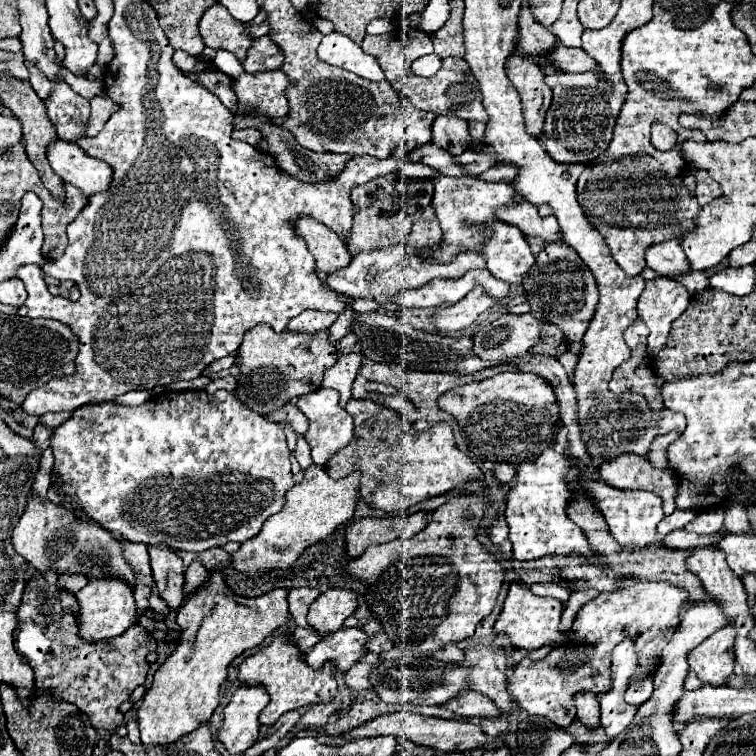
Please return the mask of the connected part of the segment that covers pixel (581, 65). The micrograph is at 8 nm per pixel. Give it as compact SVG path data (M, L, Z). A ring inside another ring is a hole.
M558 44L552 50L550 56L552 64L558 68L564 68L566 72L596 72L602 74L600 70L596 70L596 60L588 54L584 54L582 48L568 48L564 44Z

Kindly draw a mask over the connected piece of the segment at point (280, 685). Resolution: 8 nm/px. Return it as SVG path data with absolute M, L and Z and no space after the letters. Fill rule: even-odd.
M292 632L280 634L274 642L262 648L258 654L248 656L240 664L240 682L244 684L262 684L270 694L268 706L260 712L260 724L274 724L284 712L302 708L314 702L332 700L336 694L336 680L334 680L334 666L332 662L324 662L324 668L312 670L304 662L304 652L296 646L296 638Z

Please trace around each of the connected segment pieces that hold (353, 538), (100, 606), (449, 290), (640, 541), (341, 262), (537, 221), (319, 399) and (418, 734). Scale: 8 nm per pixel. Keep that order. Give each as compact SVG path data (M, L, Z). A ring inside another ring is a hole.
M426 512L396 518L360 518L346 530L346 552L350 558L356 558L368 546L384 544L396 538L412 538L426 526L426 522Z
M96 578L90 580L78 594L76 600L80 604L80 636L88 642L108 640L120 636L132 624L138 622L138 610L132 596L132 588L118 578Z
M468 270L464 276L456 280L436 278L428 282L426 286L402 290L394 302L402 308L430 308L430 306L440 306L446 302L456 304L476 286L482 286L486 294L494 298L496 302L508 294L508 282L492 278L488 270Z
M580 470L578 474L578 484L582 488L582 492L590 498L590 502L594 504L594 508L604 516L612 538L620 544L620 546L650 546L654 542L658 542L656 538L656 526L660 522L660 518L664 518L662 499L651 492L640 490L616 490L610 488L608 484L600 482L600 480L592 480L592 474L588 470ZM650 518L650 520L646 520Z
M302 216L296 220L296 234L300 234L312 256L316 258L316 268L324 274L334 274L336 270L342 270L352 260L352 254L348 254L348 246L344 246L344 240L328 230L324 224Z
M522 200L514 206L500 208L496 212L496 216L508 224L518 226L522 230L522 234L526 236L526 242L530 244L534 254L540 252L542 246L546 246L550 242L564 242L556 216L542 218L538 214L538 208L526 200Z
M318 388L316 392L294 400L294 404L300 406L302 412L310 420L310 428L304 434L304 438L306 438L306 442L312 448L312 460L314 460L314 464L320 464L320 466L324 466L338 450L342 450L344 446L348 446L350 440L354 438L352 416L338 404L338 400L340 400L340 396L336 394L336 390L328 390L328 388Z
M392 712L392 714L382 714L380 718L372 718L372 722L366 722L364 726L358 726L358 730L350 730L348 734L342 734L342 740L358 740L364 736L384 736L384 734L394 734L398 738L410 738L414 744L422 744L440 752L468 752L478 746L484 746L488 742L486 734L482 732L480 726L472 722L462 722L462 720L444 720L444 718L432 718L432 716L420 716L412 712Z

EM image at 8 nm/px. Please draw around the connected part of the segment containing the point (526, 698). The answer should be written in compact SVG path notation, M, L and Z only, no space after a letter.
M638 580L628 588L602 592L600 596L582 606L570 632L570 638L580 644L588 644L590 652L550 652L546 658L536 662L524 658L508 674L508 692L512 700L532 716L544 716L562 728L570 726L576 718L576 706L572 700L576 692L610 690L610 654L612 648L620 642L620 638L632 636L636 642L640 666L632 680L654 676L654 670L660 664L662 648L666 646L666 642L670 642L680 622L678 614L686 602L688 592L670 582Z

